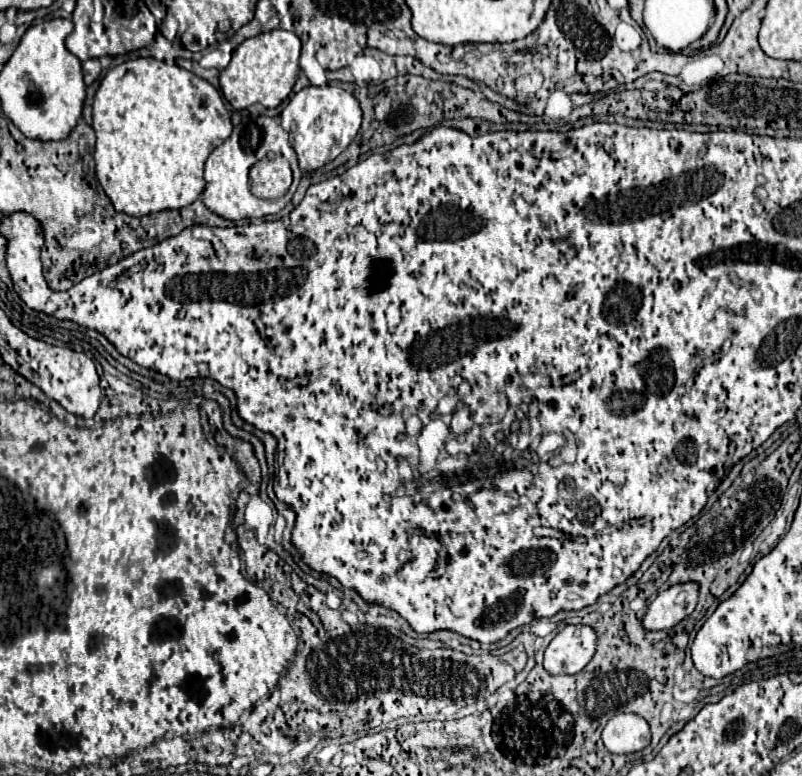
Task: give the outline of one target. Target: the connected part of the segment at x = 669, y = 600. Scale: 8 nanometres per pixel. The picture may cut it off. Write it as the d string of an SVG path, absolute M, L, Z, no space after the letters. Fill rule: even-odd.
M695 583L673 585L667 591L659 593L657 599L649 605L645 619L643 619L643 627L647 631L671 629L693 613L695 603L697 603L697 585Z

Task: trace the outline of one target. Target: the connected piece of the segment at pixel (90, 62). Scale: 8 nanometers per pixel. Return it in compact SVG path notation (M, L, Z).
M87 59L83 63L83 77L85 77L85 83L91 85L101 73L101 65L99 65L99 59Z

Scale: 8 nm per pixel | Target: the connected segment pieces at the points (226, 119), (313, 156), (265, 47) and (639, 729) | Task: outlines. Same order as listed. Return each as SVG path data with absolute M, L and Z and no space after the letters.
M139 57L135 61L125 61L113 69L107 71L107 75L103 77L97 93L95 93L95 101L93 101L93 129L95 129L95 135L97 135L97 143L95 143L95 173L97 173L97 179L101 183L101 187L105 189L107 197L111 199L113 207L121 213L127 213L131 217L143 217L143 215L149 215L149 213L157 213L157 211L165 211L165 209L181 209L185 205L191 205L195 199L199 199L199 195L203 193L205 189L205 179L203 179L203 165L207 161L207 157L211 155L211 151L215 147L219 147L229 135L231 135L231 117L229 117L229 111L219 95L219 91L205 79L197 77L195 73L183 69L183 67L177 67L177 65L167 65L163 61L157 61L153 57Z
M305 87L295 93L281 111L281 127L289 133L289 143L299 157L303 171L315 171L349 147L361 127L361 107L357 99L341 87Z
M275 29L245 39L233 51L231 63L221 71L223 97L231 103L233 109L247 109L255 103L261 103L263 107L279 107L289 97L297 81L299 55L301 55L299 37L285 29Z
M621 713L603 729L603 743L611 753L637 753L651 743L651 731L643 717Z

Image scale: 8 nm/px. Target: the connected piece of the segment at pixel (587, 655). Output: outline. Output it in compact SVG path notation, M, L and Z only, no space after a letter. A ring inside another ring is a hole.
M567 625L545 649L545 671L551 675L575 675L595 655L595 631L587 625Z

